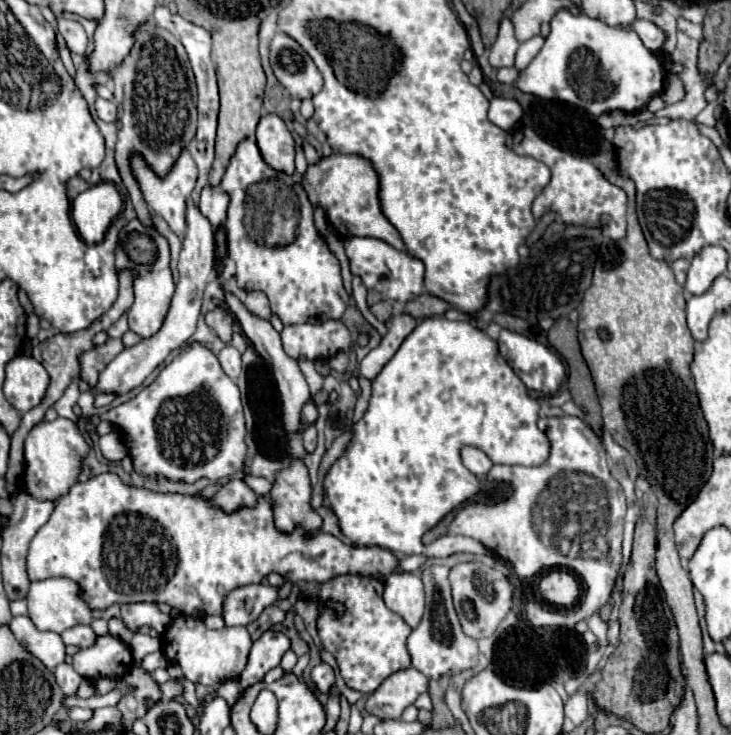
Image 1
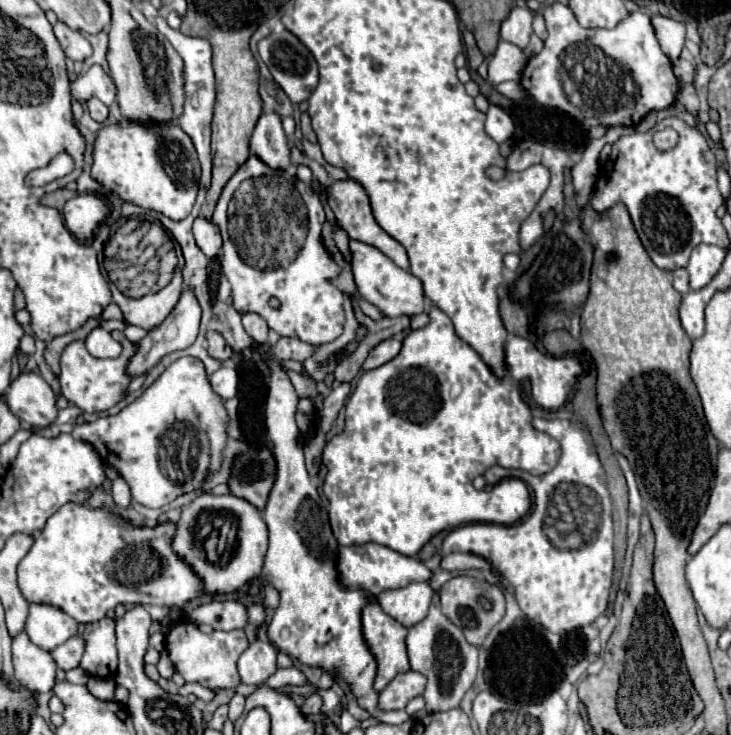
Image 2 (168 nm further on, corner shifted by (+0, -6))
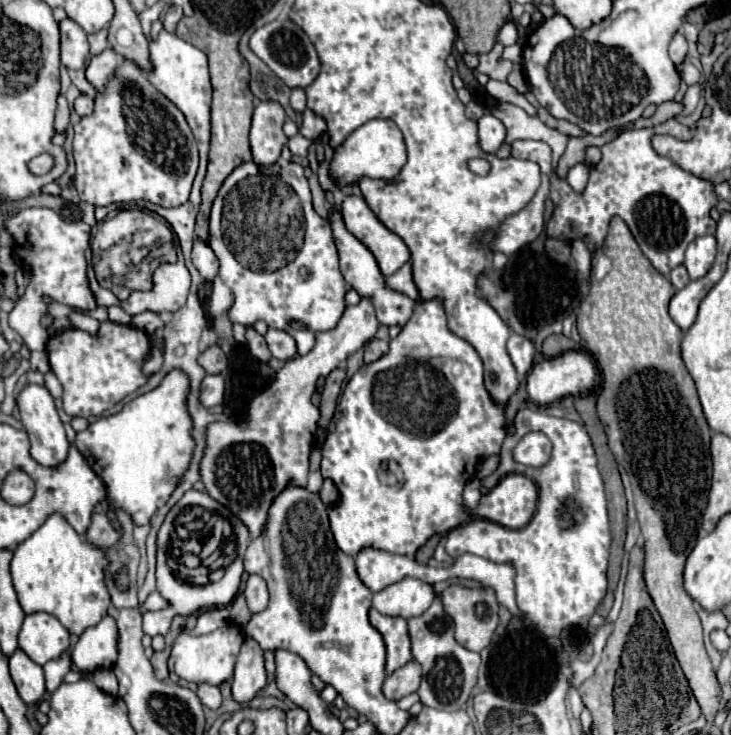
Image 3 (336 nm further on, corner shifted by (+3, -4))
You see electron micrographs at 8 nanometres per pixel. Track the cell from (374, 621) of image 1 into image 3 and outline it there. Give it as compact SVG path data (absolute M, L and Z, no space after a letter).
M372 608L370 610L370 622L382 634L382 638L386 642L386 652L388 652L386 672L388 674L392 674L396 668L400 668L412 660L410 636L408 636L408 628L406 628L404 618L384 616Z

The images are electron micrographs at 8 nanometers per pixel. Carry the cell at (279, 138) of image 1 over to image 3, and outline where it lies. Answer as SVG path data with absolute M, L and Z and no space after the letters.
M262 100L254 108L250 146L258 166L270 166L280 158L282 146L288 142L282 126L286 122L284 108L274 100Z

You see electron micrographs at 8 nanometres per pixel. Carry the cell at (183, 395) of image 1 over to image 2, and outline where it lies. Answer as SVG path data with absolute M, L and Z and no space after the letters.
M179 358L119 414L77 424L71 434L89 442L103 462L119 470L131 486L133 500L161 508L177 496L201 488L205 478L221 468L227 422L225 400L213 392L201 360Z

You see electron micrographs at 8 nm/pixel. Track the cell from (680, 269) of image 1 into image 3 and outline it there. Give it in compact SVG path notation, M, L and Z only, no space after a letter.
M676 266L676 268L670 272L670 282L674 284L676 290L684 288L684 286L690 282L690 278L688 278L688 270L686 270L684 266Z

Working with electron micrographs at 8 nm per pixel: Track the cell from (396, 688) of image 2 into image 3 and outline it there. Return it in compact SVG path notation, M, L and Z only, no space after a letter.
M410 660L406 666L398 668L396 672L392 672L386 678L382 692L384 692L386 698L398 702L400 698L416 692L418 686L420 686L420 680L422 680L422 668L420 668L418 662Z

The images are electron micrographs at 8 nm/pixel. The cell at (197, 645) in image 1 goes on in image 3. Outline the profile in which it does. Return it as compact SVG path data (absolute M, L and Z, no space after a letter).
M228 622L222 628L206 634L206 636L192 636L186 630L174 640L172 646L172 654L168 660L168 668L170 672L174 672L178 678L186 680L186 682L208 682L214 686L220 686L224 680L232 680L234 676L234 664L236 664L236 656L240 652L240 646L244 642L244 634L242 628Z

